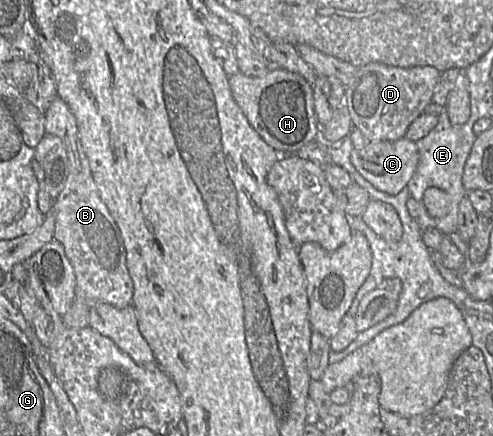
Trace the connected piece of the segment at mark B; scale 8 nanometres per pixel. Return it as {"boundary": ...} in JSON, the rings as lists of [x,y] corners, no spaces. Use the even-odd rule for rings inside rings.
{"boundary":[[[56,96],[45,115],[46,134],[55,135],[62,140],[69,162],[65,186],[51,209],[51,212],[56,213],[54,240],[62,244],[76,280],[74,302],[62,317],[66,327],[85,328],[89,327],[89,308],[95,302],[105,302],[118,308],[131,306],[133,282],[126,265],[126,249],[121,232],[94,182],[74,114]]]}

